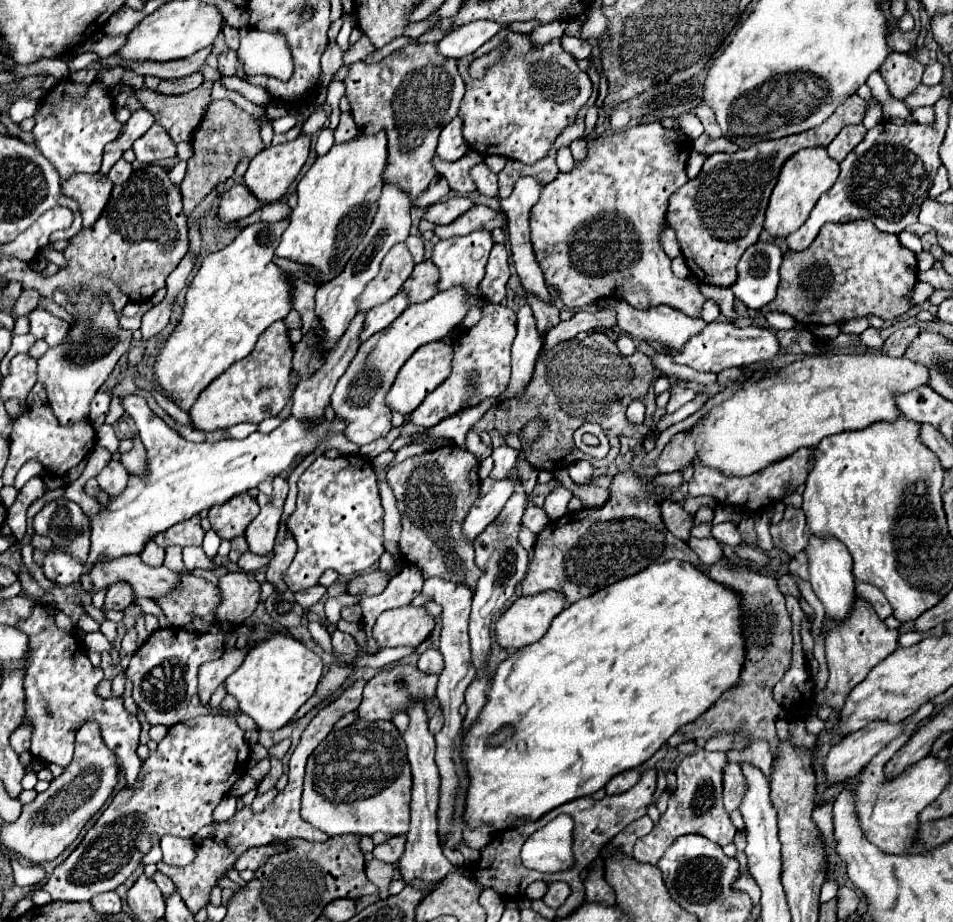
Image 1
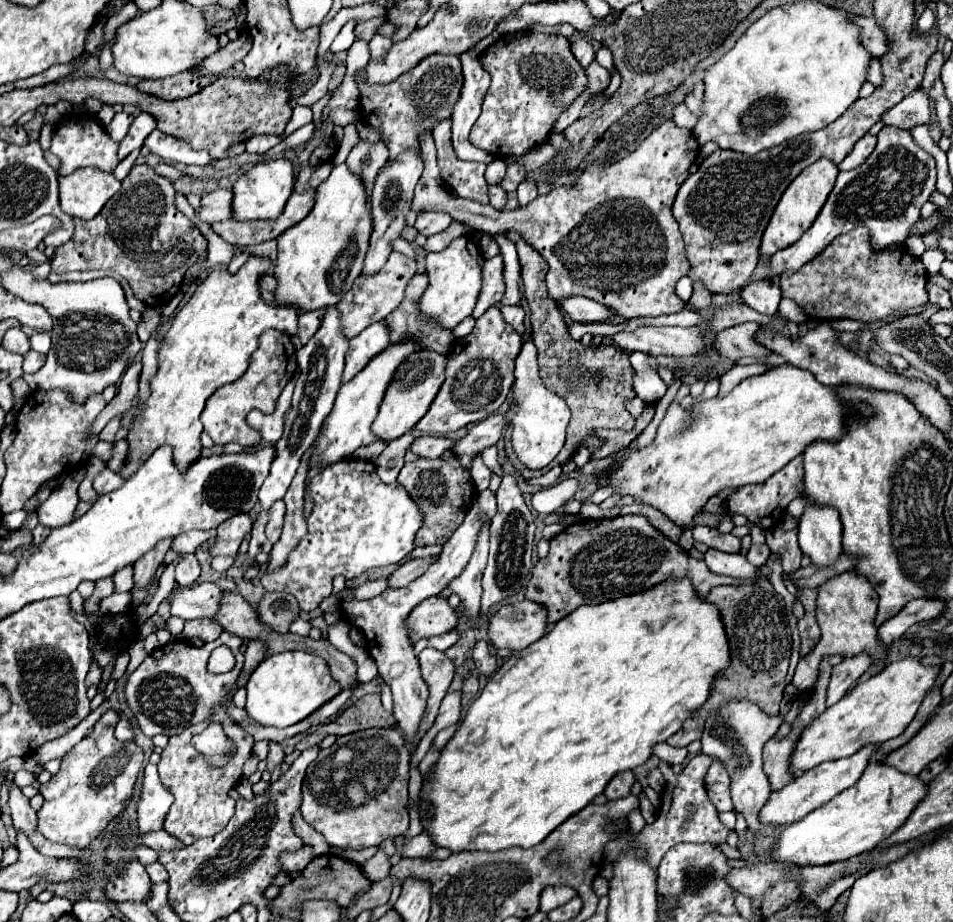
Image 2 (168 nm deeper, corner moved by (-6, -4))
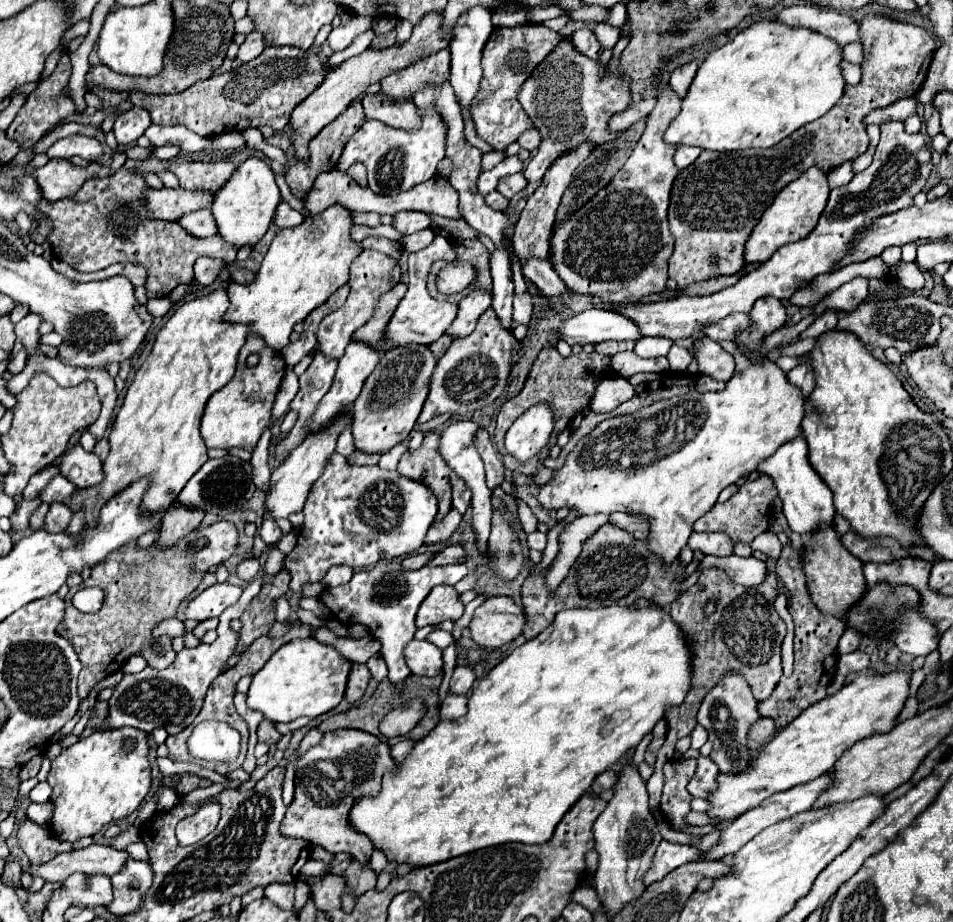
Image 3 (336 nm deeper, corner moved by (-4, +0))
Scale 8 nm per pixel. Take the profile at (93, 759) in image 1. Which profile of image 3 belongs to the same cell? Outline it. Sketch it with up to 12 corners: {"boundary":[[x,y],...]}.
{"boundary":[[93,732],[51,764],[51,834],[75,842],[151,788],[147,734]]}

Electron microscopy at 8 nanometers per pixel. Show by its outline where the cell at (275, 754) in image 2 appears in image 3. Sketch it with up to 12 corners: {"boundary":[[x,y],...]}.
{"boundary":[[267,720],[259,724],[259,742],[269,746],[277,744],[281,734],[275,722]]}

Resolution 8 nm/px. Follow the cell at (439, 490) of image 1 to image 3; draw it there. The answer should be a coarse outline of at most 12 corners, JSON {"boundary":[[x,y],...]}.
{"boundary":[[437,432],[407,448],[397,472],[433,488],[437,520],[451,508],[451,468],[437,452]]}

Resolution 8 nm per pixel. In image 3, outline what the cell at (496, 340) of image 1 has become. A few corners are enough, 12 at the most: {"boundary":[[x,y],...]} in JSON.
{"boundary":[[493,308],[431,374],[417,422],[493,404],[515,336]]}

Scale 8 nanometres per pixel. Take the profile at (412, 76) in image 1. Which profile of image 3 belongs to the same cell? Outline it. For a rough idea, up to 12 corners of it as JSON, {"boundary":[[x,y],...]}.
{"boundary":[[443,48],[381,80],[381,90],[411,98],[425,84],[449,80]]}

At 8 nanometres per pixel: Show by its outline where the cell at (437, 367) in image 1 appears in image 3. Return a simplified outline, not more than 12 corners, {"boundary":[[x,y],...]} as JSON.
{"boundary":[[427,346],[383,354],[353,402],[357,450],[409,436],[437,360]]}

